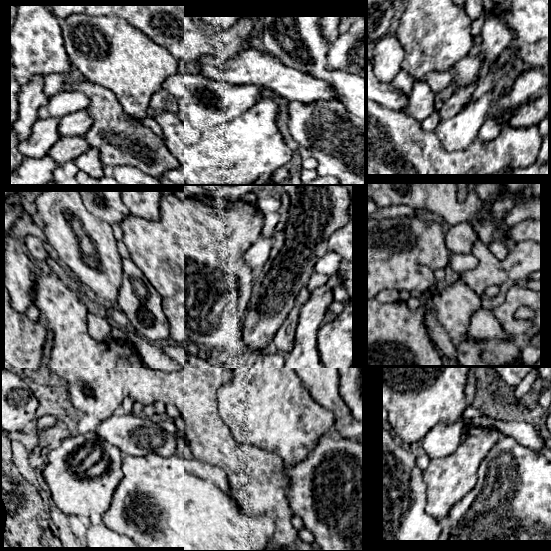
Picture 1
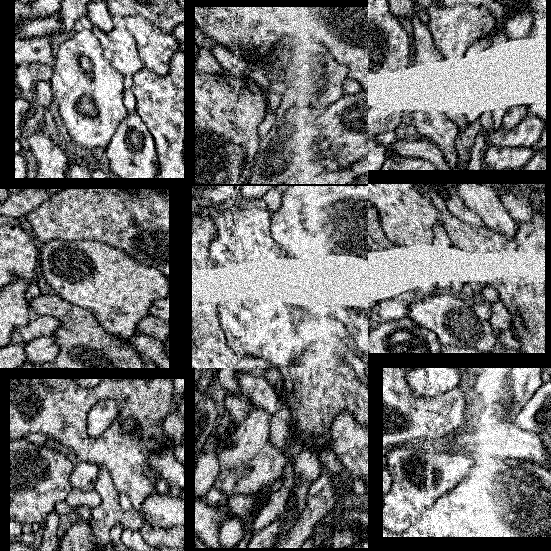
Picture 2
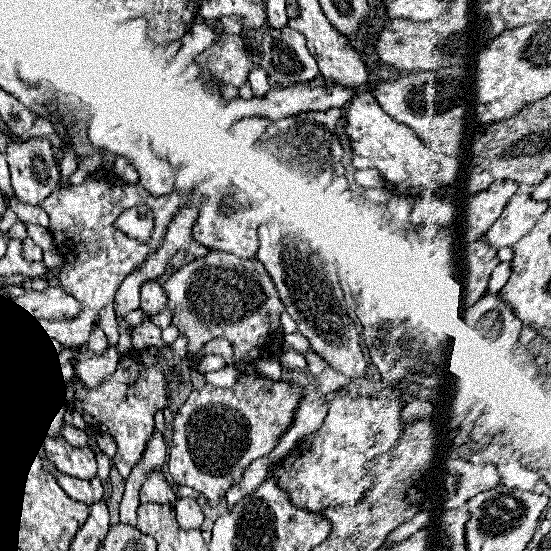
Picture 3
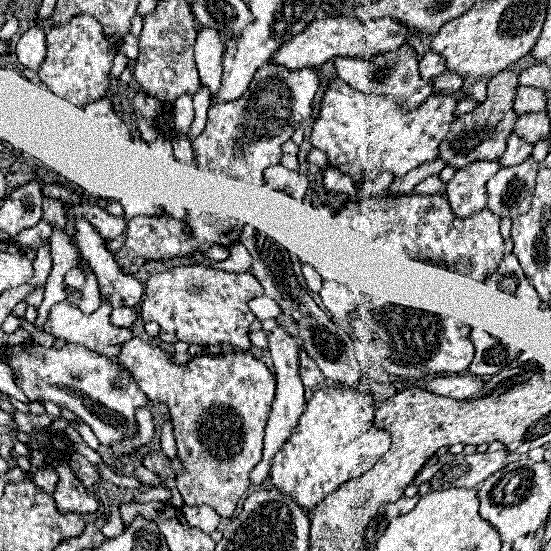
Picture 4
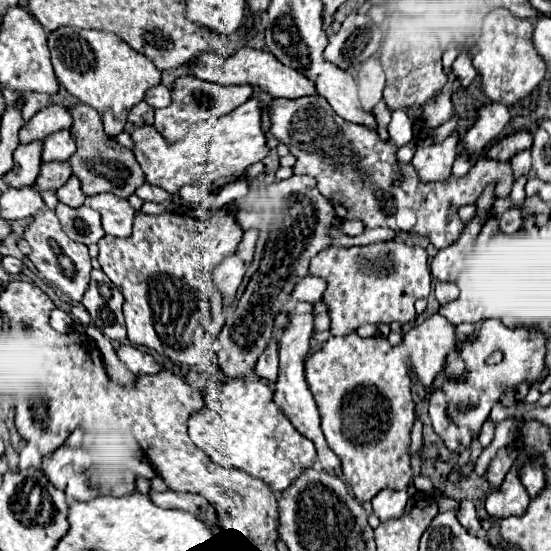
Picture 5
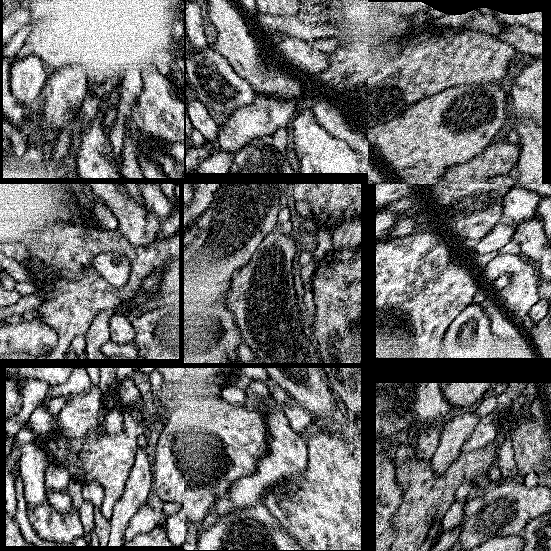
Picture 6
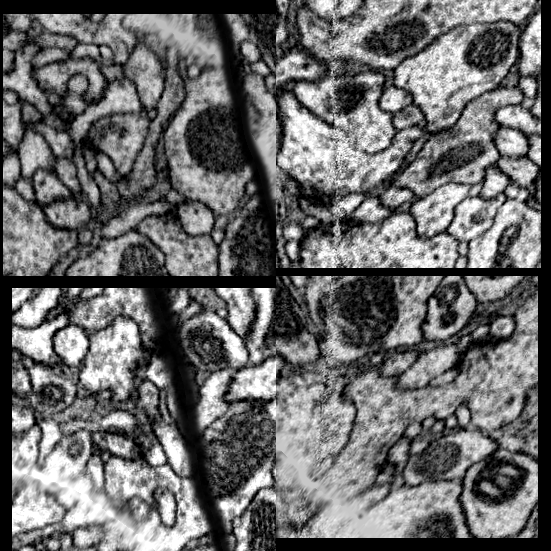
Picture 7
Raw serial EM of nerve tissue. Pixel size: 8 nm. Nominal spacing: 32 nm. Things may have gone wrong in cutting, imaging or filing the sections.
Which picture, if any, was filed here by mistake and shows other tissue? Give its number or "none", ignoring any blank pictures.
none

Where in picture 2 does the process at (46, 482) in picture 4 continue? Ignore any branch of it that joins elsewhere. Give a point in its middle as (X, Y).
(528, 133)

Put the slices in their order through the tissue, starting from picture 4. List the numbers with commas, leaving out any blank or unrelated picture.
4, 5, 1, 7, 2, 6, 3

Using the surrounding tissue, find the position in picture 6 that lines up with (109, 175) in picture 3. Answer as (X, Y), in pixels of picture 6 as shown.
(85, 215)

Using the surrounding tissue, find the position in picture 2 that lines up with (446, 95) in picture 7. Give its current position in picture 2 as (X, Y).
(113, 305)

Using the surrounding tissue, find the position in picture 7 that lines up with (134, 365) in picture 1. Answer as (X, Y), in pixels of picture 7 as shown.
(465, 363)

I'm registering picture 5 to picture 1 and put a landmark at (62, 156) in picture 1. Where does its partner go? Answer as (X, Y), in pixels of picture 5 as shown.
(42, 191)

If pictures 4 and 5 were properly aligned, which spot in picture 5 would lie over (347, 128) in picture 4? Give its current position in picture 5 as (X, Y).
(230, 144)

